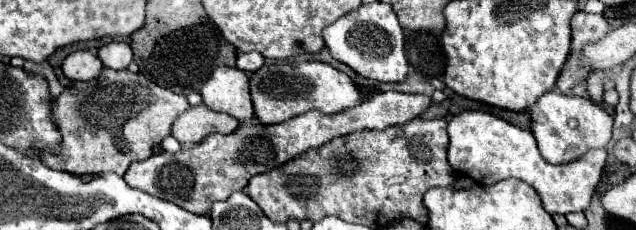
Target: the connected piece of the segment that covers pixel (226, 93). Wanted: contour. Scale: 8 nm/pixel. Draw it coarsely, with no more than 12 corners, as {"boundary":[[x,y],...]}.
{"boundary":[[218,67],[200,89],[212,111],[252,121],[250,79]]}

